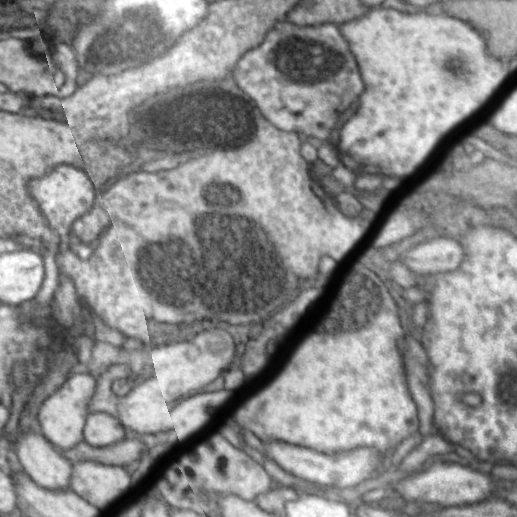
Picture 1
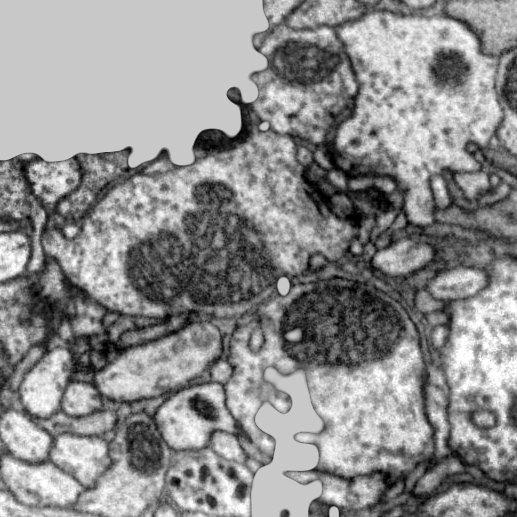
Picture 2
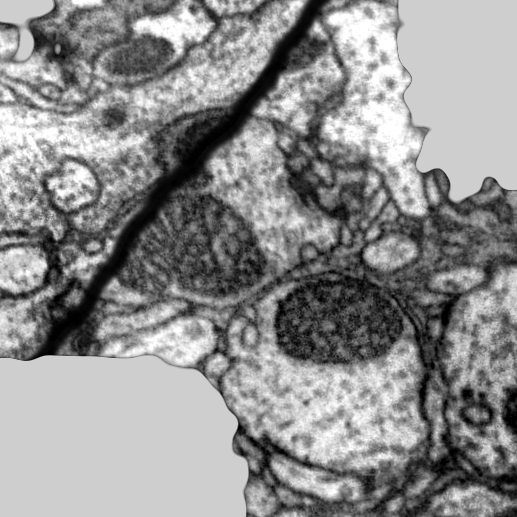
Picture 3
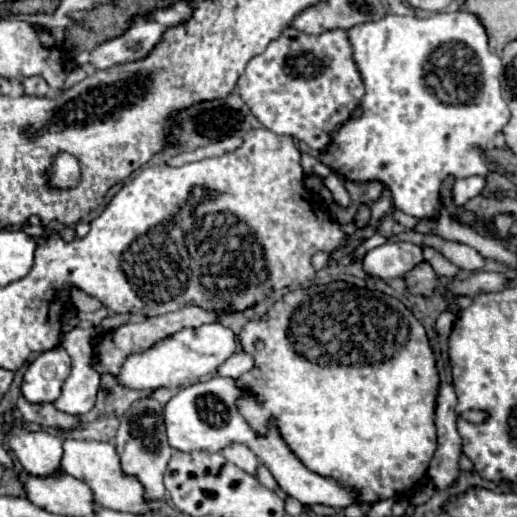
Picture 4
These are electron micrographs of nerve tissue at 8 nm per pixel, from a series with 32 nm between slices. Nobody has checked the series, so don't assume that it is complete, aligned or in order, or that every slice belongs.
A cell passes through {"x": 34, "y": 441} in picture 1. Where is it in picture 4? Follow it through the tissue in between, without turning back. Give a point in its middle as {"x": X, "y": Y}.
{"x": 41, "y": 454}

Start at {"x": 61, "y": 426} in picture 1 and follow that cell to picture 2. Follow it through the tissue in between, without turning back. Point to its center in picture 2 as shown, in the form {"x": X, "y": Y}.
{"x": 41, "y": 393}

